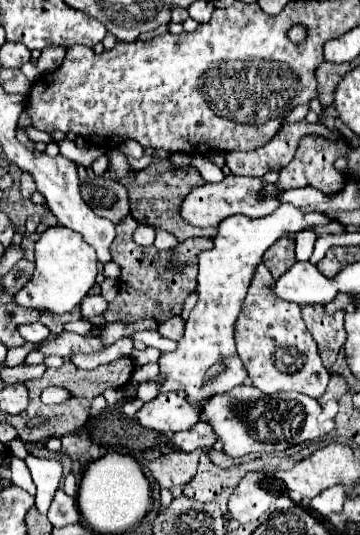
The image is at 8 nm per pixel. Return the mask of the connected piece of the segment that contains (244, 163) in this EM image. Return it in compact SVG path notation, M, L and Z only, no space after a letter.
M306 120L296 124L286 124L268 144L260 146L252 152L228 152L226 164L238 176L264 176L272 170L282 170L292 158L298 148L298 142L306 134L318 134L324 138L338 138L336 132L324 128L322 124L308 124Z

